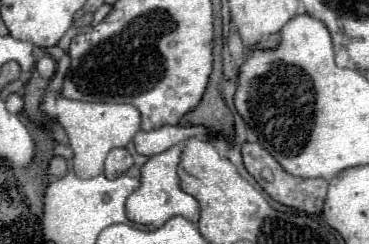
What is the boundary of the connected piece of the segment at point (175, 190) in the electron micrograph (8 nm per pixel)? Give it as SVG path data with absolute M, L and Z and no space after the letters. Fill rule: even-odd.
M170 147L164 153L158 153L148 159L148 163L142 167L142 177L140 177L140 187L130 195L126 201L126 215L130 221L140 223L140 225L150 225L150 227L162 227L168 219L182 215L190 219L190 223L198 225L200 219L200 205L196 197L188 195L180 187L180 177L178 177L178 163L180 163L180 147Z

